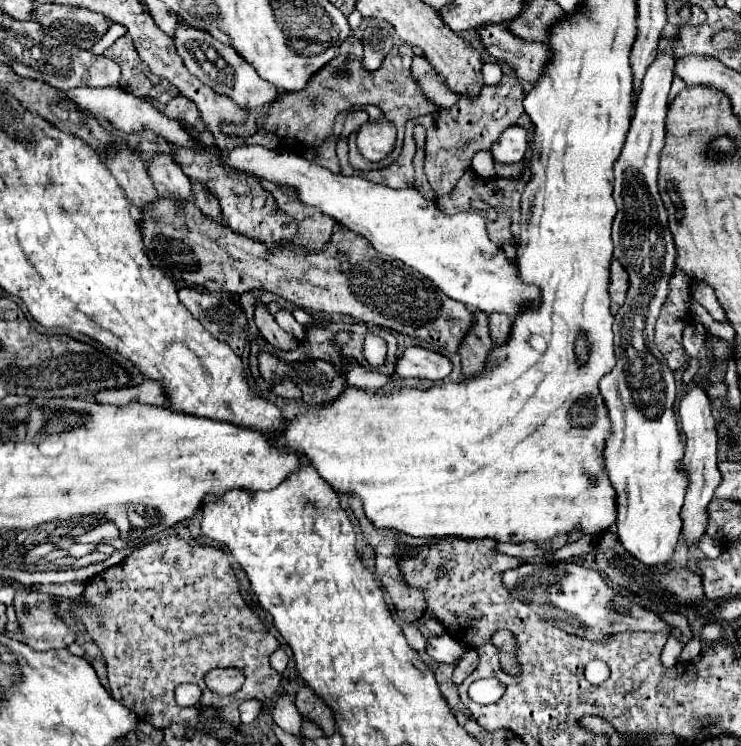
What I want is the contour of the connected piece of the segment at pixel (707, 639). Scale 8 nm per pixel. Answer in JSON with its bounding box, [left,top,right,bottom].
[700,622,722,645]

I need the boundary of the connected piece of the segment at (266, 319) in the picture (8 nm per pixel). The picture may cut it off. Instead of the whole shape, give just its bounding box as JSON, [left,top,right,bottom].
[255,303,299,351]

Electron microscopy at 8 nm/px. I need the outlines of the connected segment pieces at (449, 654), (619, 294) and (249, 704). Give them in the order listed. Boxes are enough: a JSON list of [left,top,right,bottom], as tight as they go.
[[425,633,463,663],[609,259,627,315],[239,699,263,725]]

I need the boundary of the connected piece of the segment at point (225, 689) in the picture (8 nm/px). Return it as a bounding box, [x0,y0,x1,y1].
[205,668,245,696]

